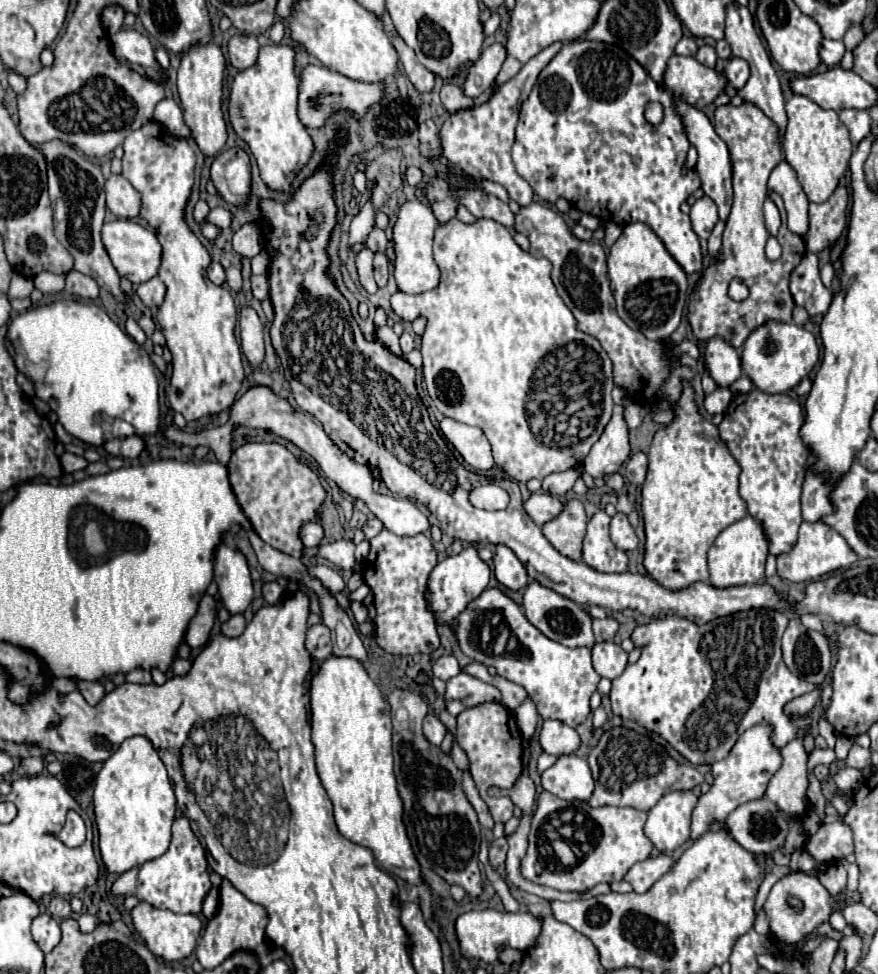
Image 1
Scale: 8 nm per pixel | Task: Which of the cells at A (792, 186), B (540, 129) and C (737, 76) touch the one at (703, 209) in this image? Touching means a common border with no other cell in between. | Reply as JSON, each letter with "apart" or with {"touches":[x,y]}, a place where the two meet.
{"A":"apart","B":{"touches":[693,229]},"C":"apart"}

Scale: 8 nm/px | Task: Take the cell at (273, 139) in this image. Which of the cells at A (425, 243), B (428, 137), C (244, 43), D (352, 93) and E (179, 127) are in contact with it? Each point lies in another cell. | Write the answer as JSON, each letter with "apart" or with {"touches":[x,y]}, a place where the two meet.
{"A":"apart","B":"apart","C":{"touches":[255,60]},"D":{"touches":[296,105]},"E":"apart"}

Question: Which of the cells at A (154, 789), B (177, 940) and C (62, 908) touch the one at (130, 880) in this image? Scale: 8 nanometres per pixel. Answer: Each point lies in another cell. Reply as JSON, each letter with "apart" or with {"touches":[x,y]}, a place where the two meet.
{"A":{"touches":[158,855]},"B":{"touches":[167,909]},"C":"apart"}

